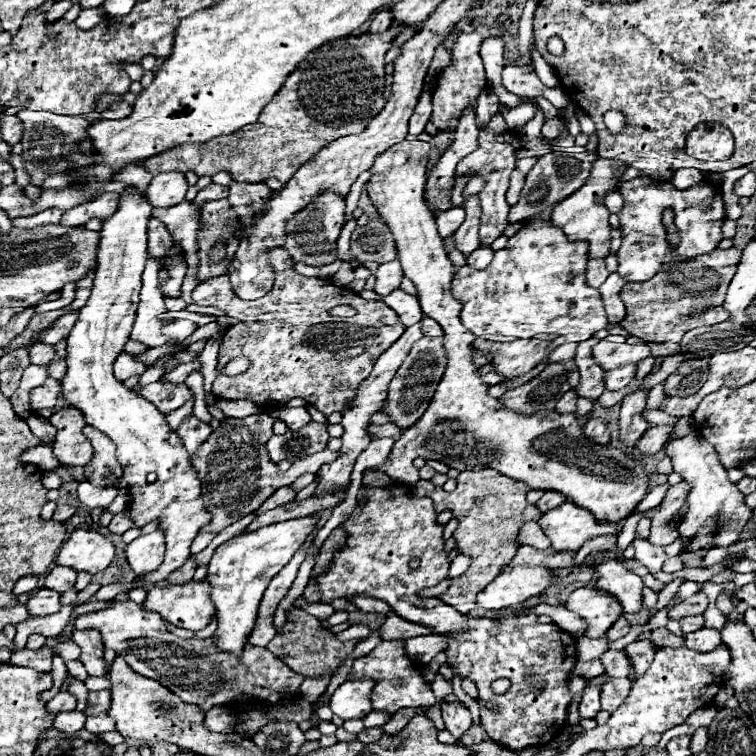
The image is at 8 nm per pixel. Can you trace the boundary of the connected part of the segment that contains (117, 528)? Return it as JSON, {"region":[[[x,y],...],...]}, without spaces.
{"region":[[[123,511],[123,513],[115,515],[115,517],[113,517],[113,521],[109,523],[111,533],[125,533],[125,531],[127,531],[127,529],[131,529],[131,527],[133,527],[133,523],[131,523],[131,519],[127,517],[127,511]]]}

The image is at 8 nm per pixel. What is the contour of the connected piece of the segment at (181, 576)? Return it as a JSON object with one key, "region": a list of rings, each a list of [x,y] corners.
{"region":[[[189,557],[189,561],[183,563],[183,567],[175,569],[175,571],[167,577],[167,581],[169,581],[169,583],[187,583],[187,581],[193,579],[195,569],[197,569],[197,563],[195,563],[193,557]]]}

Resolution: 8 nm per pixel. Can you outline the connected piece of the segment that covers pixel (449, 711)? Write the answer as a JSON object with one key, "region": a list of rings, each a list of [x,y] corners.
{"region":[[[443,703],[441,705],[441,715],[443,715],[443,721],[445,721],[445,729],[455,737],[459,739],[469,727],[471,727],[471,713],[465,705],[461,703]]]}

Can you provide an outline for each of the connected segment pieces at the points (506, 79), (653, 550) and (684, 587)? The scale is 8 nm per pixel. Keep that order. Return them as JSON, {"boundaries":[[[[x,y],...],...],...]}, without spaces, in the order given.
{"boundaries":[[[[507,65],[503,69],[503,85],[507,87],[507,91],[519,97],[541,97],[545,89],[533,67],[513,67],[513,65]]],[[[677,538],[671,545],[666,547],[653,546],[649,541],[635,539],[633,547],[637,551],[635,559],[639,563],[643,563],[651,573],[655,573],[655,571],[661,571],[661,565],[663,565],[665,559],[679,555],[682,550],[682,538]]],[[[686,581],[686,583],[685,582],[682,583],[678,592],[675,594],[672,600],[668,603],[668,606],[666,608],[667,612],[670,610],[670,608],[675,606],[682,600],[697,593],[700,590],[700,586],[701,586],[700,583],[693,582],[693,581]]]]}

